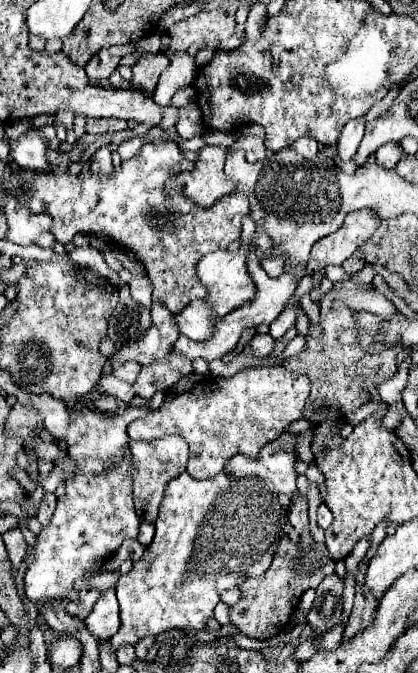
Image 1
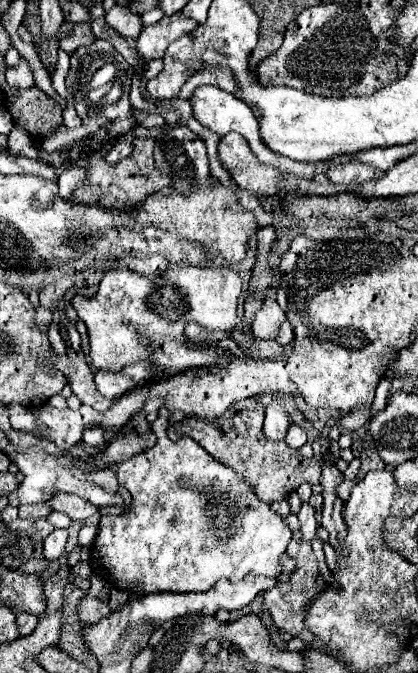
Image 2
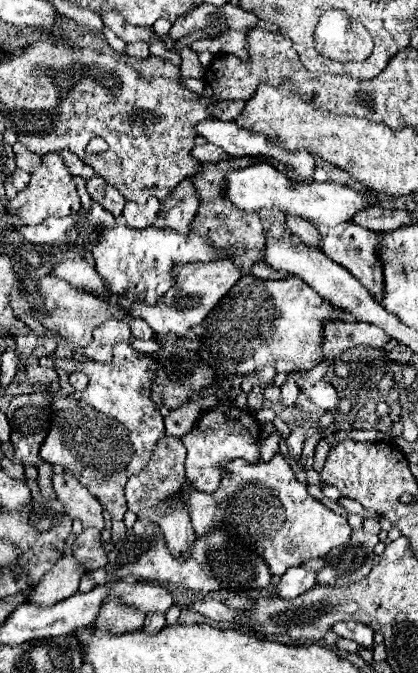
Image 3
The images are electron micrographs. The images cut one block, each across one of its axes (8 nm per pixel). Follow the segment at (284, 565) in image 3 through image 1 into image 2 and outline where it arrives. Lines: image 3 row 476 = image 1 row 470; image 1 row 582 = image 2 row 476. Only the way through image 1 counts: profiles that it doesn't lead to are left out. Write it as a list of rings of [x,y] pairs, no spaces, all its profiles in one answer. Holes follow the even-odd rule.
[[[156,432],[156,436],[158,440],[152,448],[112,466],[118,472],[120,486],[126,486],[132,494],[132,508],[118,516],[106,514],[100,518],[100,528],[90,550],[94,574],[114,588],[134,594],[202,592],[222,578],[232,582],[258,574],[276,578],[280,574],[280,554],[292,538],[292,530],[282,518],[270,510],[270,504],[256,498],[242,476],[214,460],[190,436],[178,442],[172,442],[166,432]]]

